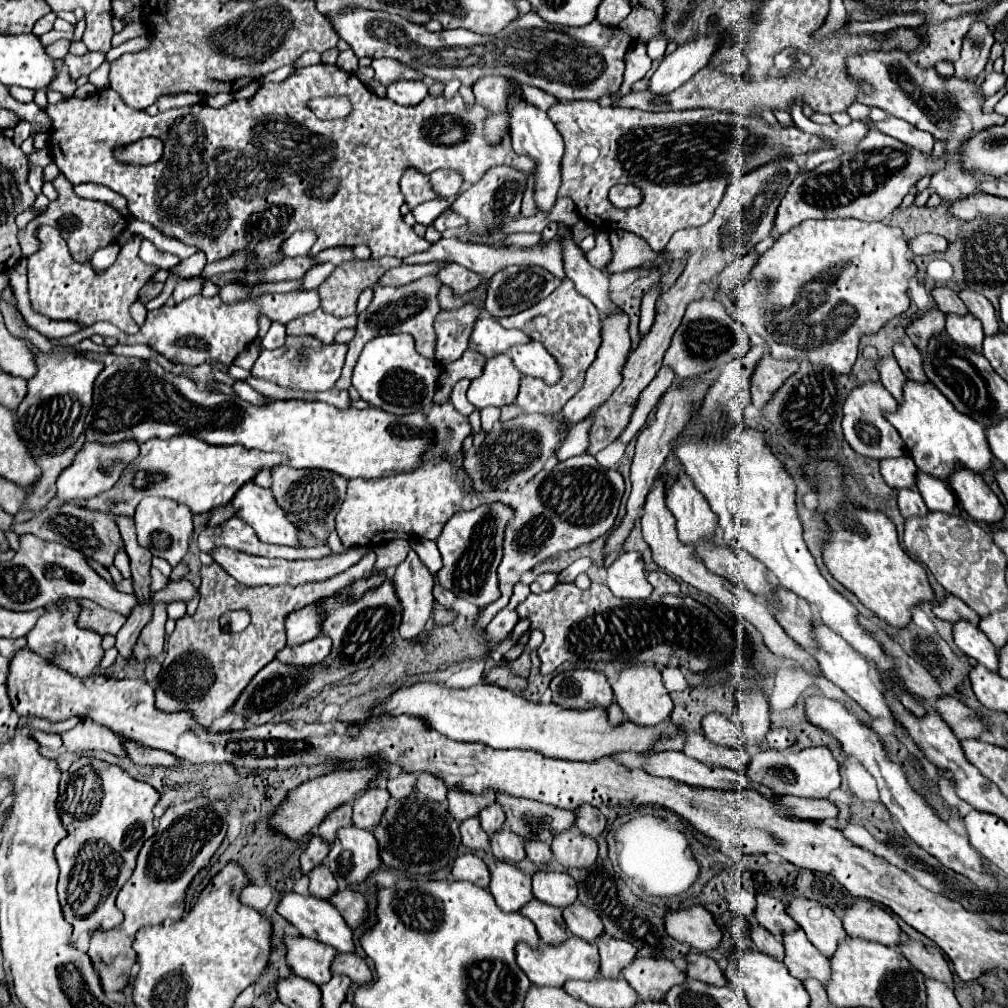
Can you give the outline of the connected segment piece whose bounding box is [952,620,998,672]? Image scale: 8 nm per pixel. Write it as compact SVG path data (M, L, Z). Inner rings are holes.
M958 620L952 624L952 636L956 646L976 662L984 664L988 670L996 672L998 670L998 650L994 644L980 632L978 626L974 626L968 620Z

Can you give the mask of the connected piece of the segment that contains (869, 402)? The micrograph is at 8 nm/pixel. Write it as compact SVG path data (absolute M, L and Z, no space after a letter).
M864 382L856 386L852 392L848 392L846 402L842 406L844 418L842 418L842 430L846 442L852 446L854 452L868 456L868 458L898 458L904 456L904 442L898 436L896 428L882 416L882 410L894 410L898 402L892 398L892 394L880 384L880 382Z

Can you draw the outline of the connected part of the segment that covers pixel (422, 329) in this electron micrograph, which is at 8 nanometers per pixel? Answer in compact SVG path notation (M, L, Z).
M426 276L420 278L408 286L374 286L374 300L370 302L370 306L358 316L358 326L356 326L356 334L348 346L348 354L346 354L346 364L342 368L342 376L336 382L336 388L340 390L348 390L350 388L350 380L352 380L352 370L356 366L356 360L362 352L362 348L366 346L366 342L370 342L372 338L376 338L378 334L400 334L400 332L408 332L414 336L416 340L416 350L422 352L426 358L434 358L434 348L436 348L436 332L434 332L434 318L440 312L440 304L436 300L436 292L440 290L440 278L436 276Z

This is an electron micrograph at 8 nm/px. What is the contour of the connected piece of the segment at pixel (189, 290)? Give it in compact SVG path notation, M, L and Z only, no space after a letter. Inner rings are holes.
M202 278L182 280L182 282L178 282L178 284L176 284L172 298L174 298L176 302L182 302L182 300L186 300L186 298L194 296L194 294L200 294L200 290L202 290L202 284L204 284L204 282L206 282L206 280L202 280Z

